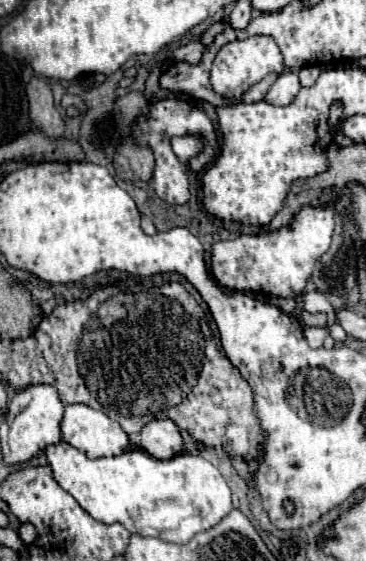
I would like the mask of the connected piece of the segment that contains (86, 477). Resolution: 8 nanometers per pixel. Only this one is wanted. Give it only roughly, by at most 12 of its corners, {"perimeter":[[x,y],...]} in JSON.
{"perimeter":[[46,448],[94,520],[186,544],[232,510],[202,456]]}

